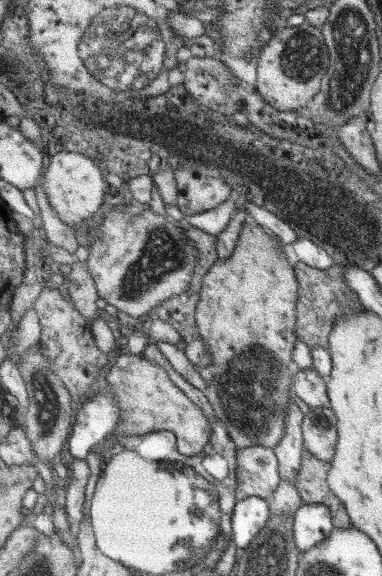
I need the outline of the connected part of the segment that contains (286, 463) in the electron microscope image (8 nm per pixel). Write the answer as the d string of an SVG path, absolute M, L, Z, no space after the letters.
M293 402L289 404L287 416L287 432L283 440L273 448L278 455L281 477L296 486L296 480L301 470L304 445L303 420L304 414L301 408Z

